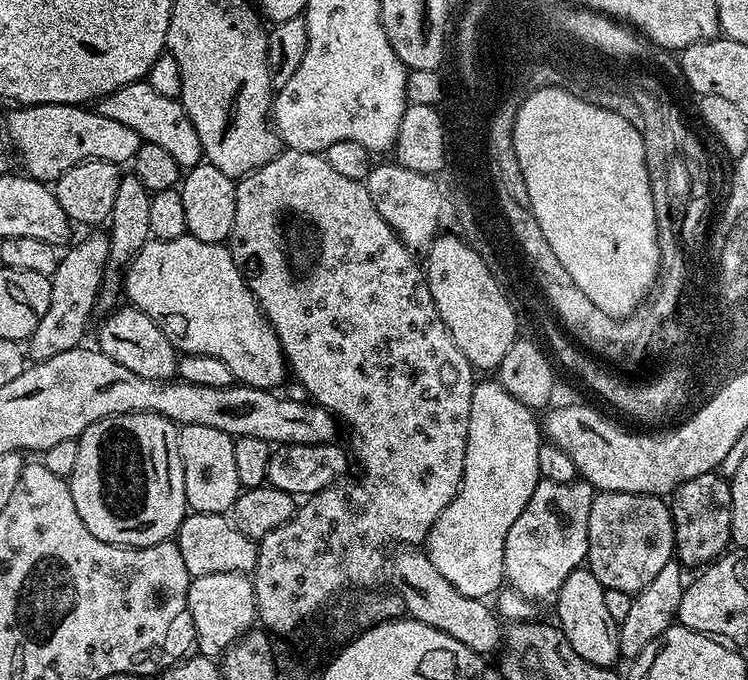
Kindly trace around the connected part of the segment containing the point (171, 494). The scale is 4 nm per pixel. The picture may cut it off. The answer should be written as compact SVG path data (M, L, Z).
M127 412L121 416L107 416L90 426L86 426L86 430L78 438L78 459L74 465L74 474L68 480L68 485L74 498L74 507L78 509L78 518L82 518L82 522L86 522L86 530L90 530L90 534L94 534L94 538L98 538L107 544L120 544L124 548L145 548L146 546L160 544L164 540L172 540L175 537L180 530L180 524L189 511L186 502L184 463L178 450L179 437L177 425L156 412Z

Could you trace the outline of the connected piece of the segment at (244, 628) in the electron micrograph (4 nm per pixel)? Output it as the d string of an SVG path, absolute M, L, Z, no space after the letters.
M219 572L193 577L187 590L188 616L195 630L194 644L201 656L216 658L231 648L255 623L256 592L251 579L240 572Z

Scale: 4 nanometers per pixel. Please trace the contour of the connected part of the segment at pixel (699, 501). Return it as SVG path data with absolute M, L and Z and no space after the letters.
M707 472L698 478L682 482L671 493L672 529L674 530L675 559L685 569L703 569L729 551L732 544L732 499L731 483L716 472Z

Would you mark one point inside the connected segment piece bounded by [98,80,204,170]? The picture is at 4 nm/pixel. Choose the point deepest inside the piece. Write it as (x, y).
(160, 121)

